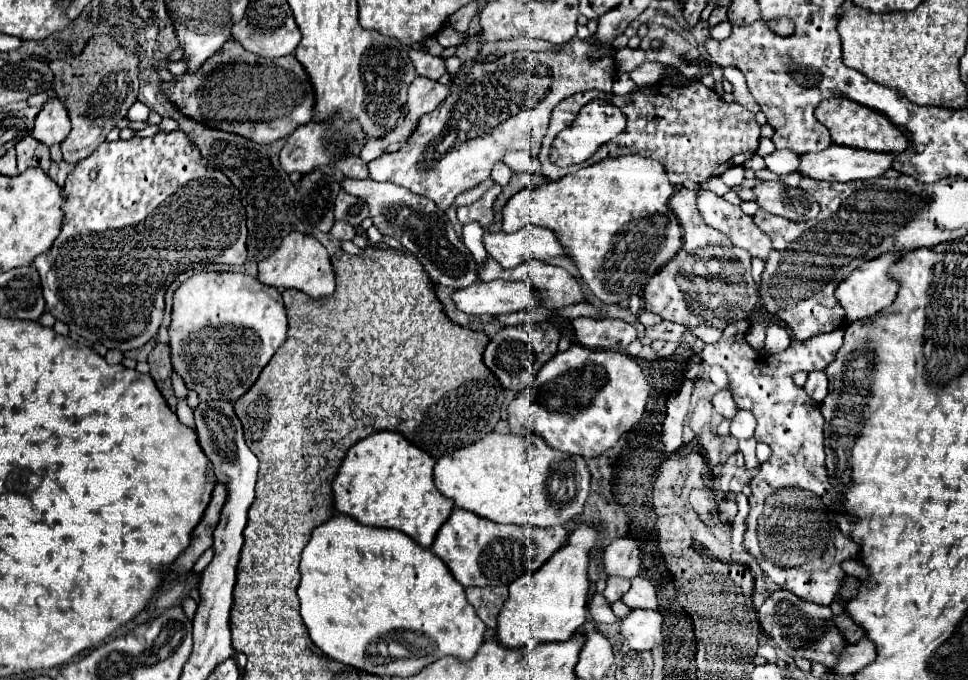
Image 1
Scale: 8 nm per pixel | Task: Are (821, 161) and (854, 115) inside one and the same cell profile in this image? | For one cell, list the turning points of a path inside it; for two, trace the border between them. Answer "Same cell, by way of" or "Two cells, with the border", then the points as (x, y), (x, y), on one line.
Two cells, with the border (833, 143), (837, 144), (838, 146), (847, 146), (853, 149), (867, 150), (870, 152), (885, 152), (896, 156)

